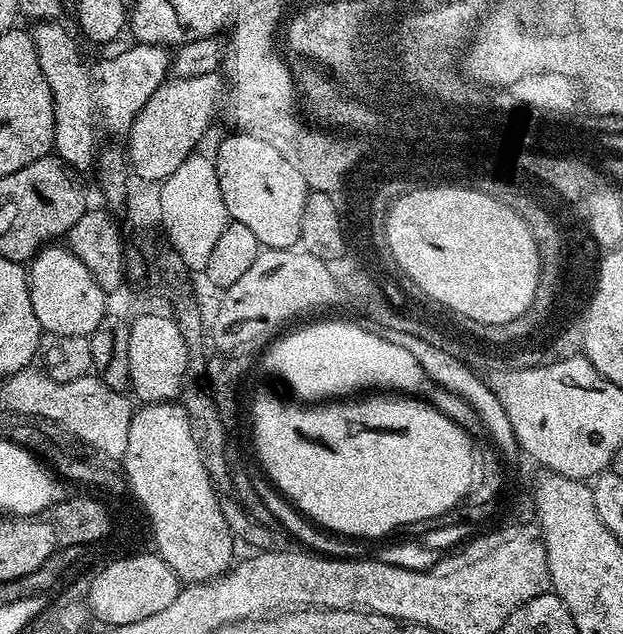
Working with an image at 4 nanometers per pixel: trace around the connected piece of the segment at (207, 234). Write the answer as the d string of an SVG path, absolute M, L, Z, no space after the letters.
M194 153L161 184L160 224L162 230L167 230L166 242L171 243L173 249L180 253L192 273L206 272L213 244L220 239L221 233L225 233L229 222L225 201L219 198L214 162Z

